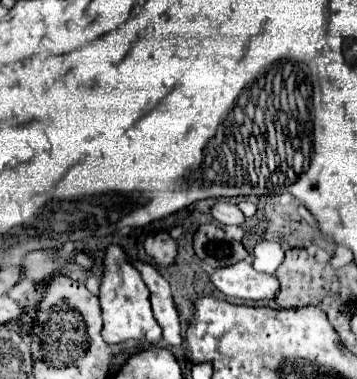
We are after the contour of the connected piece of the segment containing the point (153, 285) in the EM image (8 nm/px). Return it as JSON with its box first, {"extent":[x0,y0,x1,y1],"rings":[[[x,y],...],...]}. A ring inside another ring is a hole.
{"extent":[132,261,182,347],"rings":[[[134,261],[132,265],[140,271],[142,281],[148,285],[148,289],[152,293],[152,297],[150,297],[152,309],[154,309],[158,323],[164,329],[166,345],[172,345],[172,347],[180,345],[182,343],[182,325],[180,325],[180,319],[178,319],[178,309],[176,309],[176,303],[172,299],[172,291],[170,291],[168,281],[150,263]]]}

